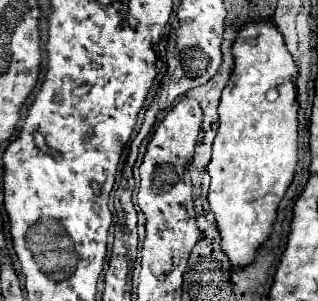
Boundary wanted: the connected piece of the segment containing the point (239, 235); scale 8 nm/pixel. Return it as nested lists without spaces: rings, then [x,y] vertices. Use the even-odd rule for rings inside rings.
[[[271,18],[247,20],[239,28],[233,44],[233,74],[223,88],[219,102],[219,130],[213,142],[213,156],[207,166],[211,176],[209,206],[221,232],[221,248],[231,264],[245,266],[253,262],[255,250],[271,232],[277,206],[289,188],[297,166],[297,66],[285,46],[285,38]]]

